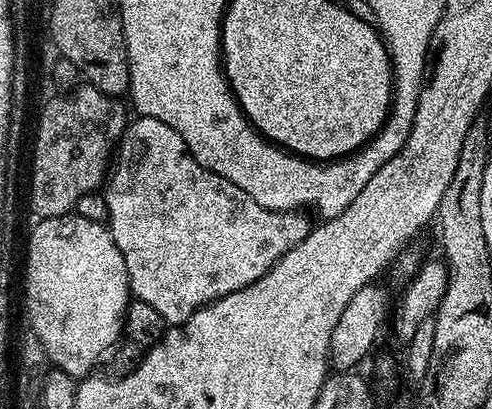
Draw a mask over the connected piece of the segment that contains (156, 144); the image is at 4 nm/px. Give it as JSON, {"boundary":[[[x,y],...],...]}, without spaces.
{"boundary":[[[141,115],[135,116],[135,118],[135,121],[133,118],[127,124],[126,130],[122,132],[122,139],[116,146],[116,164],[104,185],[104,196],[108,203],[108,228],[116,247],[120,247],[120,255],[124,255],[124,267],[128,267],[131,294],[137,300],[156,307],[156,311],[160,311],[160,315],[170,325],[179,325],[181,321],[189,319],[202,306],[210,305],[224,295],[232,295],[232,291],[240,291],[244,287],[256,283],[256,279],[263,277],[281,257],[288,255],[288,251],[292,251],[292,247],[296,247],[296,243],[300,243],[309,235],[312,221],[309,221],[306,218],[309,216],[302,211],[277,213],[271,209],[260,207],[260,203],[256,203],[248,194],[240,191],[240,187],[236,187],[236,183],[228,183],[228,179],[216,175],[205,169],[200,163],[196,163],[196,159],[190,153],[190,148],[184,143],[184,139],[180,139],[180,135],[176,131],[172,131],[172,127],[168,127],[168,123],[160,123],[160,119]]]}

